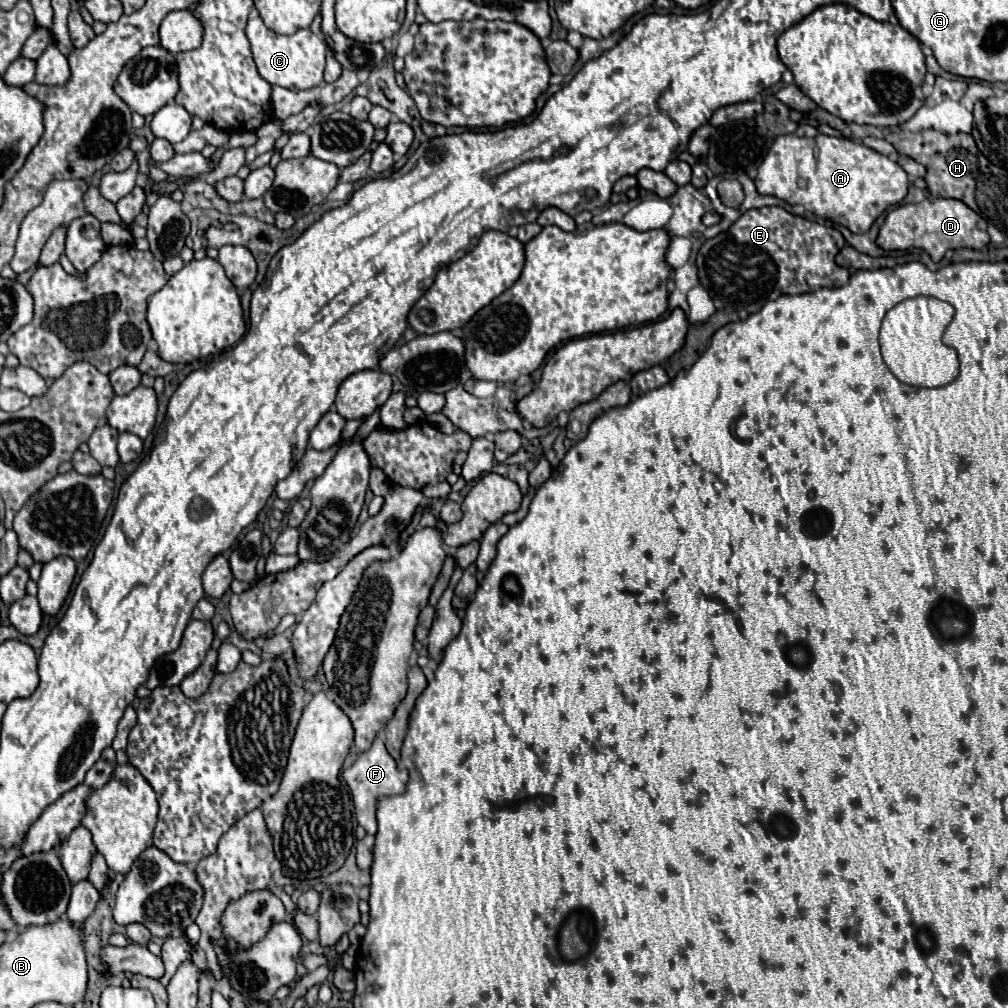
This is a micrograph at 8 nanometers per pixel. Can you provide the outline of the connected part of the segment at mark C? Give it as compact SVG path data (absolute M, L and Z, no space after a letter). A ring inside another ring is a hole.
M251 16L245 28L245 34L251 42L251 52L253 52L257 70L269 84L277 84L289 90L309 90L323 82L327 46L323 38L313 34L309 28L297 30L293 36L281 36L269 30L259 16Z

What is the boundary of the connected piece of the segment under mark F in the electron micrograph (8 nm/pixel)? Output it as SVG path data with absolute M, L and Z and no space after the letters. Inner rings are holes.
M375 738L371 748L361 752L357 756L357 760L347 770L343 770L343 780L347 782L347 786L351 790L351 798L353 798L353 806L355 806L355 818L357 818L359 826L363 826L367 834L375 834L377 832L377 822L375 822L377 798L401 794L405 790L405 784L407 784L407 770L399 770L395 760L385 750L383 740Z

